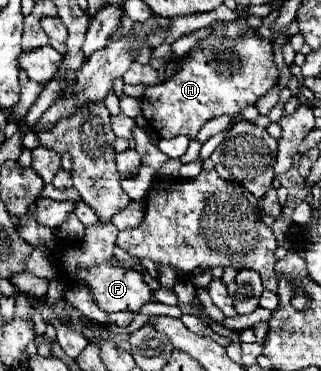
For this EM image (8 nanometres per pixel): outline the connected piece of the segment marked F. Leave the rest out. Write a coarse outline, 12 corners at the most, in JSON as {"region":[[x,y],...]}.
{"region":[[112,223],[86,227],[78,269],[106,313],[146,305],[154,291],[142,273],[112,267],[118,229]]}

